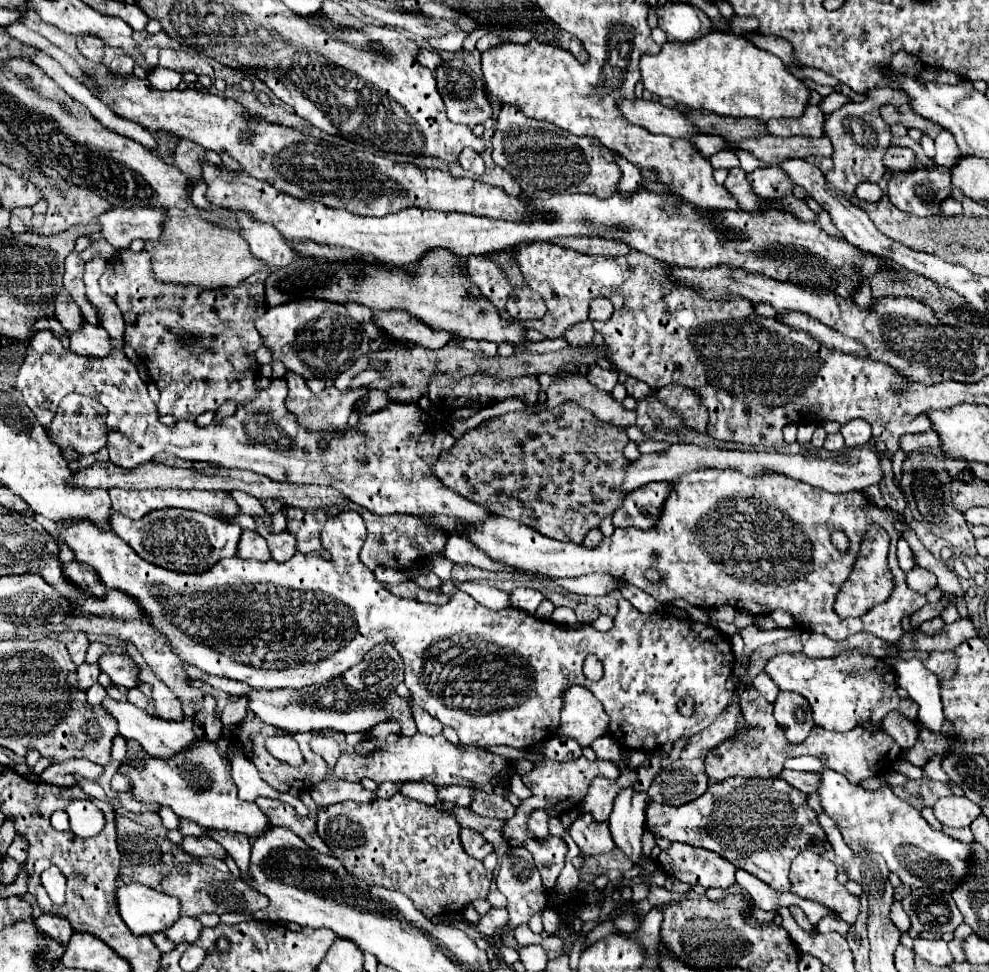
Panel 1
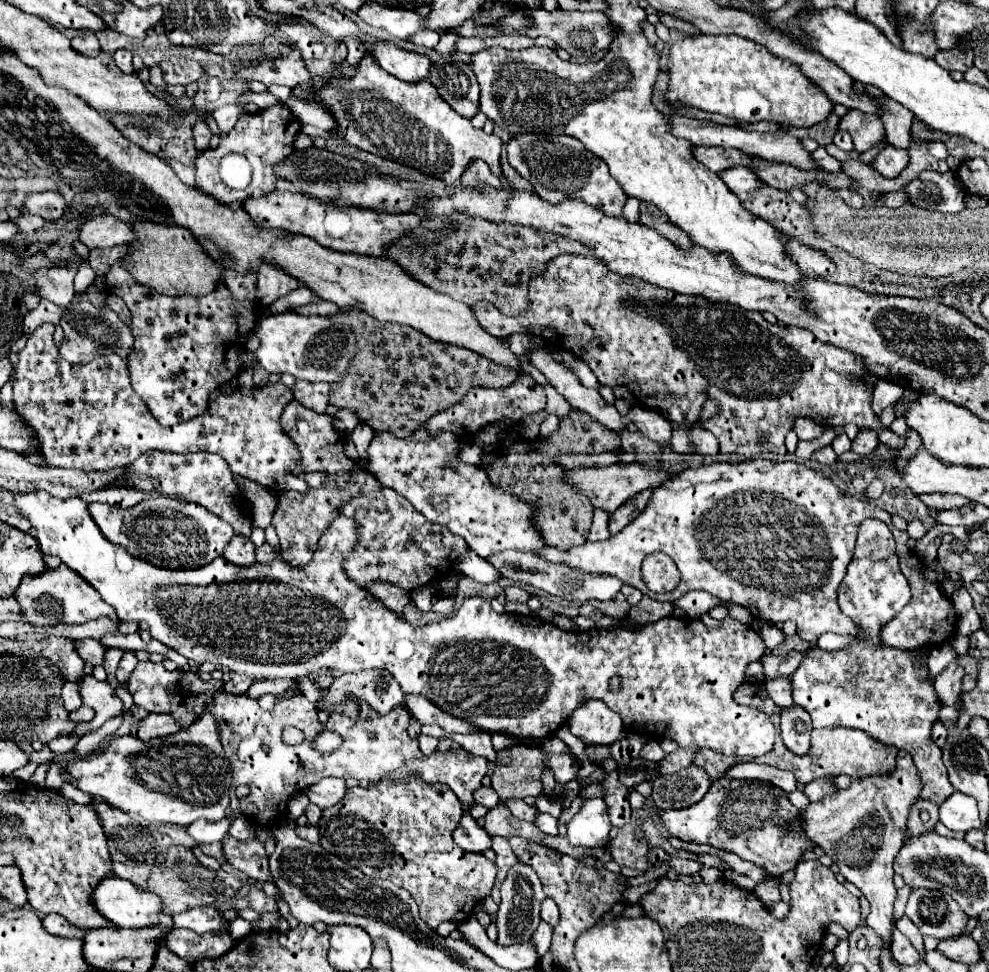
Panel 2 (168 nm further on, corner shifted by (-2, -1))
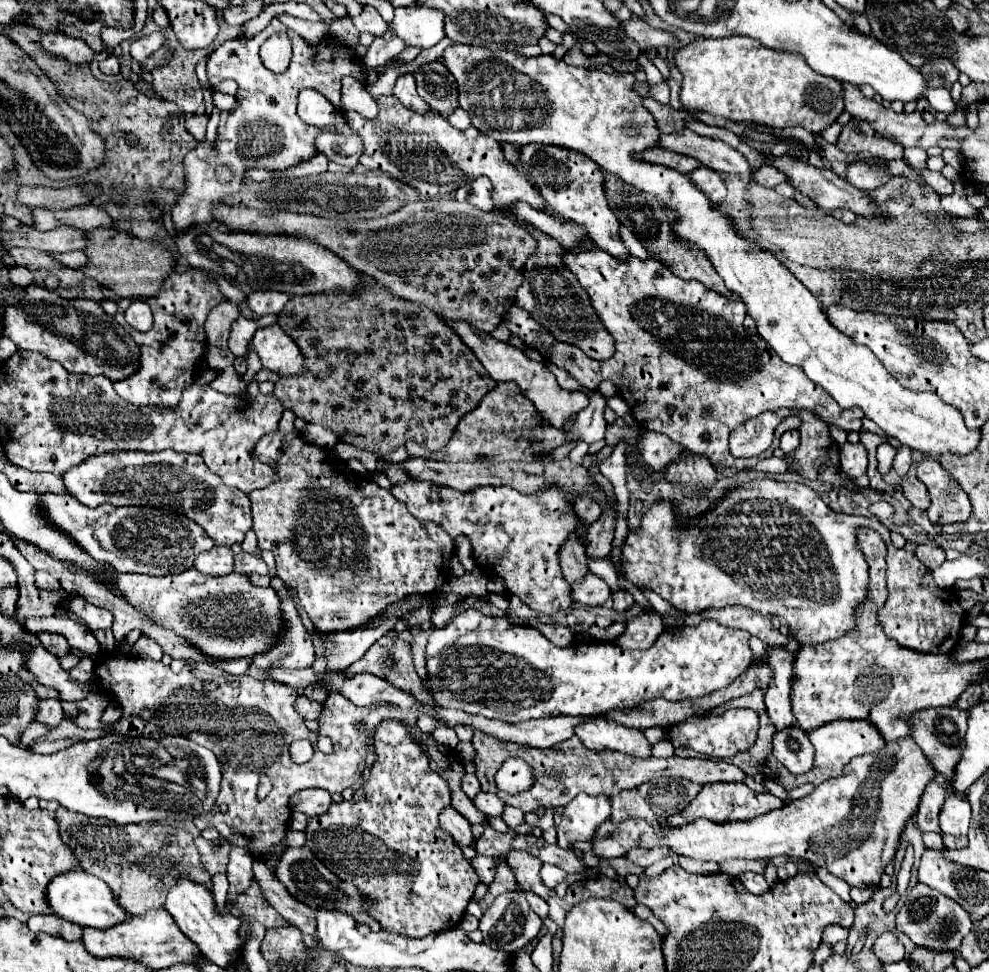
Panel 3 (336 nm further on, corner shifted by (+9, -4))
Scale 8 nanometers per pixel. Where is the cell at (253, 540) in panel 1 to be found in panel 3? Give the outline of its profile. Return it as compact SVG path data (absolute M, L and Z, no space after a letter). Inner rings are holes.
M213 546L195 560L195 570L207 576L227 576L233 572L233 552L225 546Z

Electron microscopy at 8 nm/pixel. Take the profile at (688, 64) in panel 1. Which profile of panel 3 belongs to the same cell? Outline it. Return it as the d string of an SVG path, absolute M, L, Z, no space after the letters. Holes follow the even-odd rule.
M731 36L719 40L695 38L693 42L675 50L673 58L683 74L681 102L689 112L703 110L733 122L755 122L779 130L801 126L815 134L831 126L843 112L843 86L839 80L819 76L805 64L803 56L791 52L775 52L763 46L759 40L751 40L749 36Z

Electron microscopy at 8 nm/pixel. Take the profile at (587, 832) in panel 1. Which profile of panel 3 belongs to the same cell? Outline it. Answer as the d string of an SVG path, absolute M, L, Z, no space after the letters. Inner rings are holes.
M575 796L561 814L561 824L557 826L557 844L565 850L573 850L573 842L589 842L595 836L595 828L611 816L611 802L607 796Z

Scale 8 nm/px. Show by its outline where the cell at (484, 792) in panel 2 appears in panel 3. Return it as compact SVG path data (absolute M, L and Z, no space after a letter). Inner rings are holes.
M465 774L465 776L461 778L461 788L463 788L463 792L465 792L469 798L481 790L479 780L477 780L475 774Z

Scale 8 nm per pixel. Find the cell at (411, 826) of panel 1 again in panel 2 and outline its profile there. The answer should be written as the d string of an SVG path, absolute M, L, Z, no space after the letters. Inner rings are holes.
M410 777L402 783L380 781L376 785L370 785L368 789L348 789L340 805L322 811L318 823L320 845L328 853L360 869L364 875L390 879L394 885L406 889L418 903L420 917L432 929L436 929L442 921L466 921L474 913L474 907L490 895L498 871L496 865L484 855L468 853L454 843L452 831L460 823L462 813L462 803L446 785L424 785L424 781L420 781L418 777Z

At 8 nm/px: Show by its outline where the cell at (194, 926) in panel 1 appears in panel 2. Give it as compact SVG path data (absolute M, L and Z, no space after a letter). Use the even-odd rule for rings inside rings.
M194 907L188 909L180 915L172 917L174 927L184 927L194 933L208 933L208 931L218 931L220 925L228 925L228 921L222 917L222 913L214 907Z

